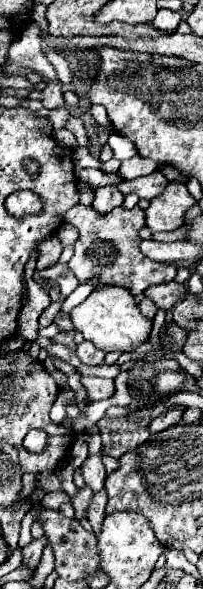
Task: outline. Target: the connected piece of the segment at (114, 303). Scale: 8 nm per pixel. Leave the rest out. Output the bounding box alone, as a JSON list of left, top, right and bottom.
[70,286,152,352]

